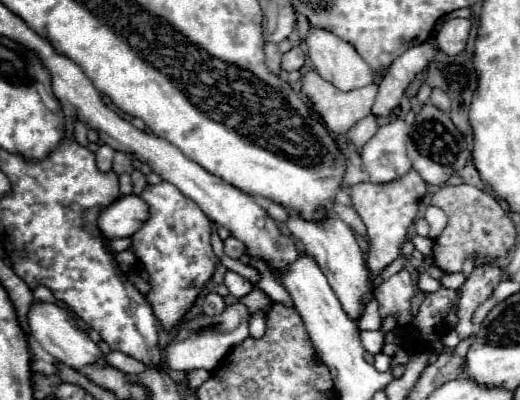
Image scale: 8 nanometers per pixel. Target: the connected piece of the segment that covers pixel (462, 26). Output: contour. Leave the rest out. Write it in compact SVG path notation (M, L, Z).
M465 18L447 20L441 26L441 30L435 34L439 50L443 50L449 56L461 54L465 50L465 44L467 44L469 30L471 30L471 20L465 20Z

